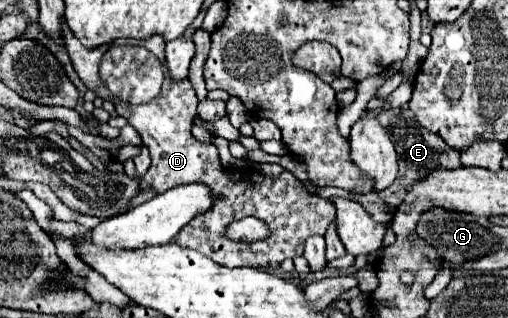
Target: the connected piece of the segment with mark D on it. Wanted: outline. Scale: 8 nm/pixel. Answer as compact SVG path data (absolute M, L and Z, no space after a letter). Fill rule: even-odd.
M64 24L64 46L84 86L96 92L96 96L100 96L102 100L110 100L116 106L118 116L124 116L148 146L152 166L140 178L142 190L154 190L156 194L162 194L182 184L200 182L208 186L212 194L216 194L216 202L212 204L212 210L198 214L196 218L192 218L192 222L188 222L188 226L184 226L184 230L180 230L178 238L174 240L178 246L198 250L208 258L212 258L216 264L222 264L226 268L248 266L248 268L276 270L286 258L302 256L304 242L312 234L318 236L326 234L328 226L334 222L336 216L336 208L330 200L308 194L308 190L304 190L304 184L286 170L280 176L264 176L252 166L224 168L218 158L218 148L214 144L200 144L192 136L190 130L196 118L198 98L188 80L170 82L170 78L166 78L160 94L152 102L140 106L128 106L126 102L112 98L112 94L108 94L108 90L100 86L100 78L96 78L96 66L100 64L100 50L104 50L104 46L96 50L86 50L74 38L74 34L68 30L66 24ZM244 216L260 218L268 226L268 230L272 230L272 234L260 242L230 242L230 238L224 238L226 226Z

